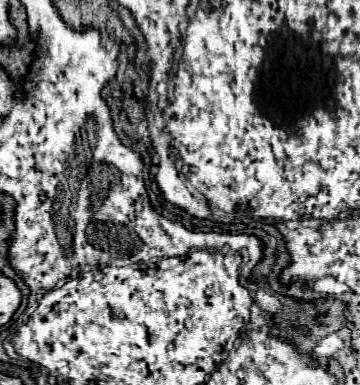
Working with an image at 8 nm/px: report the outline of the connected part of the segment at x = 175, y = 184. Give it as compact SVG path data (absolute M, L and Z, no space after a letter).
M169 148L157 150L157 152L159 152L157 184L159 184L161 192L163 192L163 196L165 196L171 204L187 210L189 214L193 214L193 216L197 216L197 218L211 218L211 208L209 208L205 202L201 202L201 200L187 188L187 184L183 182L181 174L179 174L177 168L175 168L175 158L171 156Z

